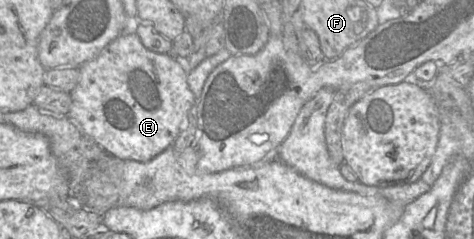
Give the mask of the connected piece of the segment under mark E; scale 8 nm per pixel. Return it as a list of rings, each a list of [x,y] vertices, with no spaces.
[[[124,32],[95,58],[80,68],[80,79],[71,92],[68,117],[109,156],[147,162],[171,147],[193,113],[197,98],[187,83],[188,71],[175,57],[147,49],[135,32]]]

